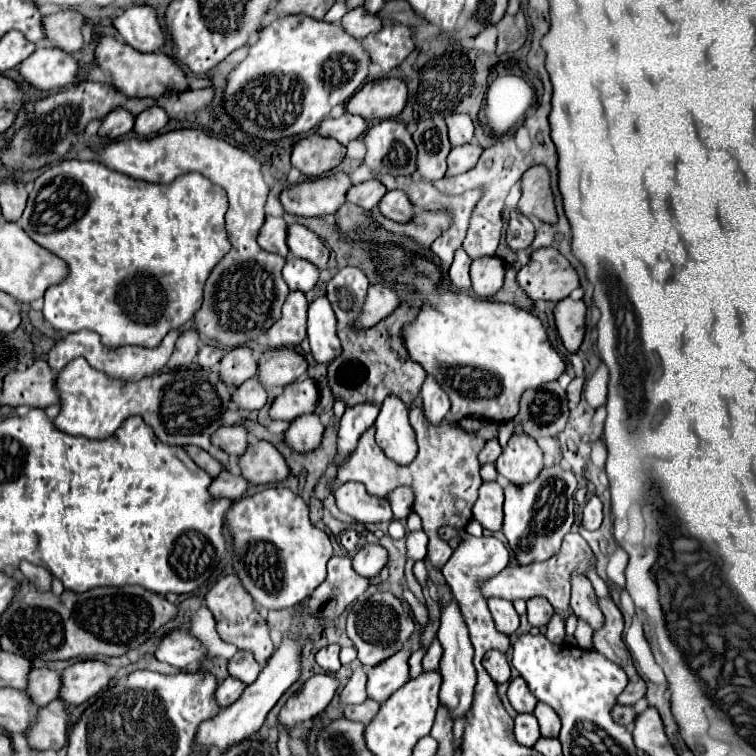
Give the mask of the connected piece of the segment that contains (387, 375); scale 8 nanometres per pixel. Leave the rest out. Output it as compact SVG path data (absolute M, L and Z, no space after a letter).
M403 304L373 328L367 330L343 328L339 332L343 354L333 364L329 364L329 374L327 374L329 388L335 400L343 400L347 408L363 402L383 404L383 400L391 394L401 398L407 406L411 406L417 400L427 374L419 364L413 364L409 360L401 340L401 328L411 318L413 318L411 308Z

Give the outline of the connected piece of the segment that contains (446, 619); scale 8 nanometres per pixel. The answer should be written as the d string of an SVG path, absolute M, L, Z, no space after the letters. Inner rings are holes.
M457 602L449 604L449 608L445 608L445 612L441 612L441 628L437 632L437 638L441 640L443 646L443 658L441 658L441 676L443 676L443 684L439 690L439 702L441 706L445 706L449 710L451 720L457 720L461 716L465 716L471 708L473 702L473 688L475 688L475 668L473 668L473 646L471 640L467 636L467 628L463 622L463 616L457 608Z

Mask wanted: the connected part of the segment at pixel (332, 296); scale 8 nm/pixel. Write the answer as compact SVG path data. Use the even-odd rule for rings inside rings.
M353 266L339 270L327 284L327 300L333 306L337 322L349 324L355 316L359 316L361 304L365 302L365 294L369 288L367 276Z

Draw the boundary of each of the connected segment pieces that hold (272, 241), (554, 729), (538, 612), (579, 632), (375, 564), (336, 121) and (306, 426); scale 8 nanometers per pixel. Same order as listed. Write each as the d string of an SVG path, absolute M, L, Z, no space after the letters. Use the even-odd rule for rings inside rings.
M267 216L257 242L267 252L275 252L279 256L287 256L289 254L289 248L287 248L287 222L283 220L283 216L277 216L277 218L275 216Z
M539 702L535 706L535 718L539 720L539 726L541 726L541 736L545 738L557 738L559 736L559 730L561 730L561 720L559 716L555 714L555 710L543 702Z
M535 596L527 600L527 616L531 626L545 626L549 622L549 616L553 616L553 606L549 604L547 598Z
M577 620L575 638L577 638L577 642L579 642L581 648L585 648L585 650L591 648L591 634L593 634L593 628L589 624L585 624L585 620Z
M365 544L353 556L353 570L363 578L379 576L381 568L387 564L387 550L379 544Z
M345 112L341 118L325 118L319 128L317 134L325 136L325 138L335 138L341 144L347 144L359 136L363 136L367 130L367 122L361 116L353 116L349 112Z
M303 414L295 418L285 430L285 444L299 454L311 452L321 444L323 430L325 426L319 422L317 414Z

